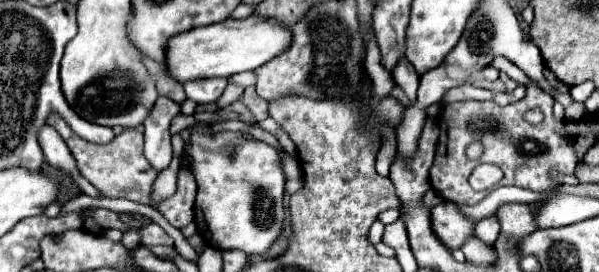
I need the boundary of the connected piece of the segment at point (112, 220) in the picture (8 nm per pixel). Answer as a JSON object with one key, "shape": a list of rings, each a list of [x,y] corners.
{"shape":[[[99,208],[99,210],[83,210],[83,220],[85,218],[93,218],[101,228],[117,228],[117,230],[127,230],[129,226],[125,226],[121,220],[119,220],[119,216],[115,214],[115,212],[111,212],[111,210],[103,210],[103,208]]]}

